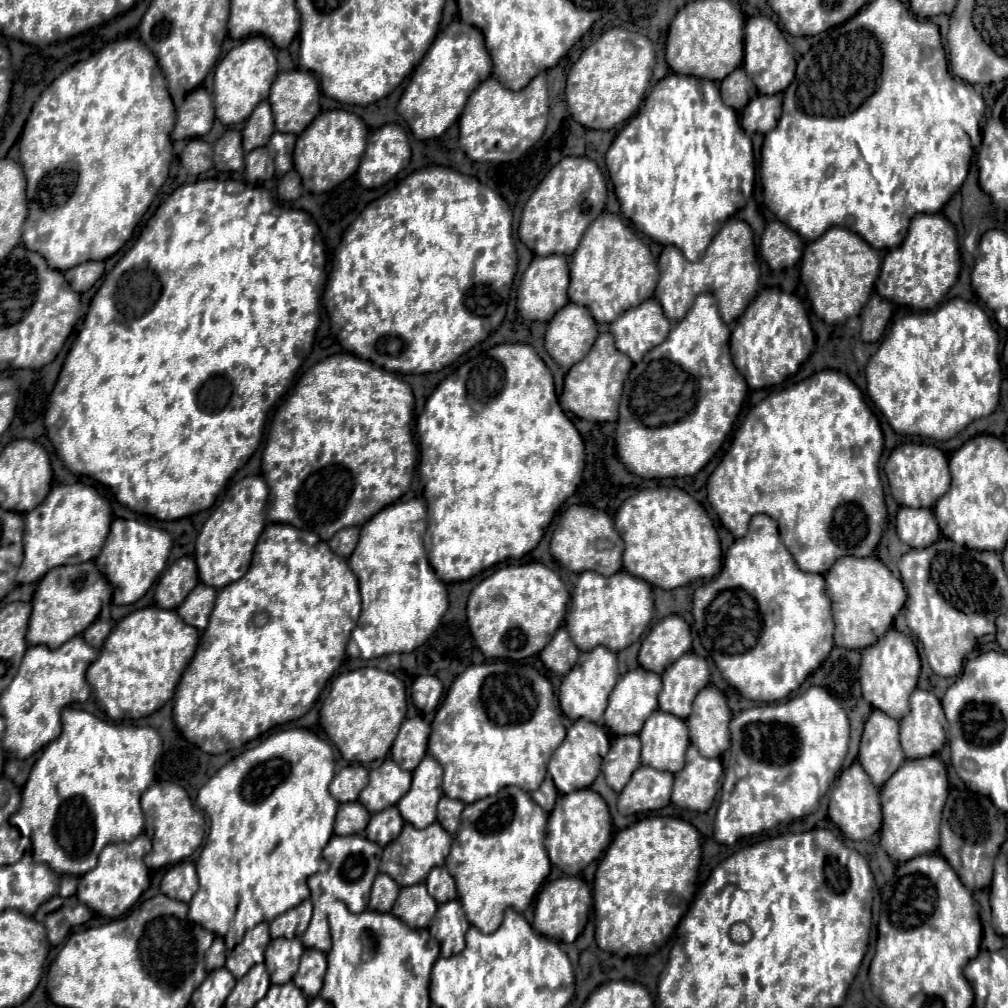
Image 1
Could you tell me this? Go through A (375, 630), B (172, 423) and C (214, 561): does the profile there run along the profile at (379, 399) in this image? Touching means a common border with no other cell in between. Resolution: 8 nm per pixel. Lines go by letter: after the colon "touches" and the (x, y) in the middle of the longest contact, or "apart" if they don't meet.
A: touches (379, 510)
B: touches (285, 395)
C: touches (267, 497)

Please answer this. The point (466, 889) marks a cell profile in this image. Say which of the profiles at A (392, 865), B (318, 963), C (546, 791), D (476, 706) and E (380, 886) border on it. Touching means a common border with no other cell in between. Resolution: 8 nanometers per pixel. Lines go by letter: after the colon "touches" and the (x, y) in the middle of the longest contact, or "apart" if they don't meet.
A: touches (449, 851)
B: apart
C: touches (538, 804)
D: touches (483, 798)
E: apart

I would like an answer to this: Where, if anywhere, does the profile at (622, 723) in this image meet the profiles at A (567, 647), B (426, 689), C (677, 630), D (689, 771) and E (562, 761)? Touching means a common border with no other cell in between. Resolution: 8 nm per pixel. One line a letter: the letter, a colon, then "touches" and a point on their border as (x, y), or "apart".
A: apart
B: apart
C: touches (650, 670)
D: apart
E: touches (606, 729)

